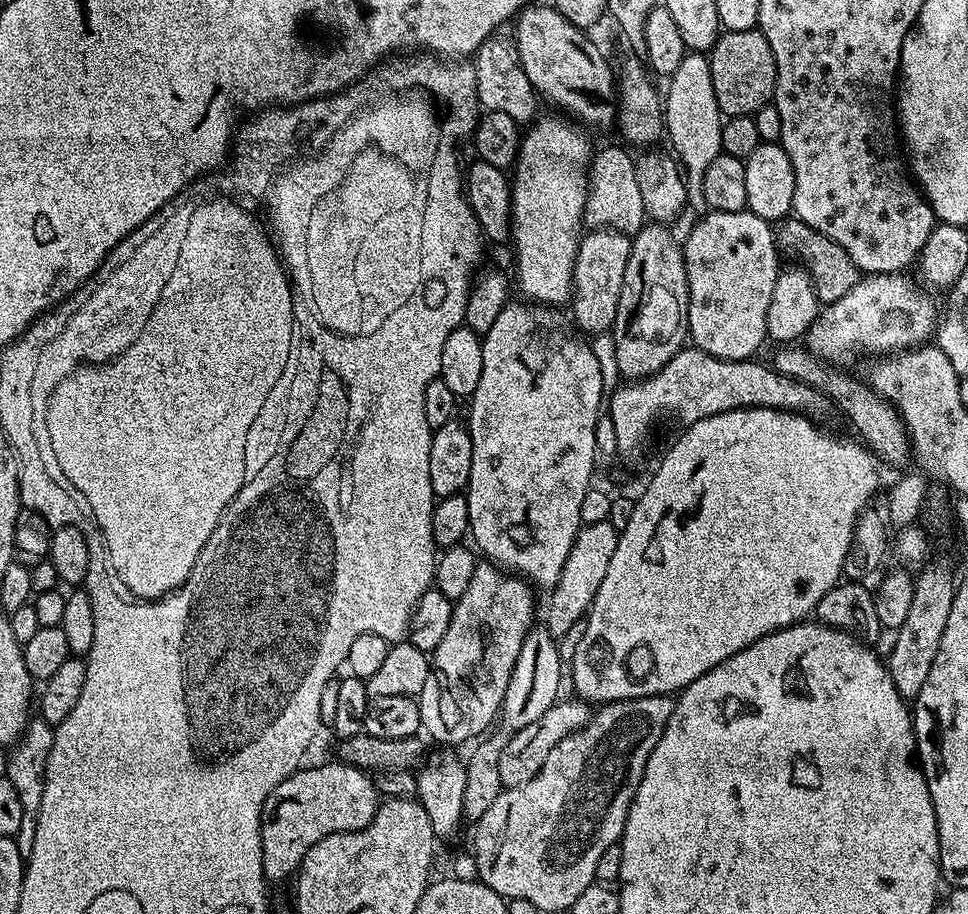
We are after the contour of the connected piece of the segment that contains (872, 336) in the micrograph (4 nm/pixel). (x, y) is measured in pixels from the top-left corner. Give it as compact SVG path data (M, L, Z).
M899 272L865 275L854 286L854 290L850 290L850 294L842 294L838 302L827 305L819 313L806 335L808 351L833 366L844 366L847 360L855 356L880 358L885 354L927 345L938 327L938 312L936 316L936 304L931 296L933 293L913 280L908 274Z

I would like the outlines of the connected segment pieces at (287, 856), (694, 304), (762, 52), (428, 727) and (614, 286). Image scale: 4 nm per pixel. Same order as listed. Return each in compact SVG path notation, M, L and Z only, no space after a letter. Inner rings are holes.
M335 762L320 764L317 768L301 767L293 776L288 776L266 798L260 815L262 830L262 866L265 881L284 880L299 869L302 858L314 842L322 842L327 836L350 832L363 832L367 824L372 823L378 807L378 791L375 779L365 769L355 768L353 764Z
M750 211L742 212L709 212L695 221L696 225L688 232L688 237L683 237L684 261L686 262L686 276L688 278L688 334L691 343L701 348L706 354L717 356L719 360L747 360L757 355L763 344L768 340L767 311L770 307L771 294L774 293L776 280L782 271L781 253L778 251L778 236L773 225L767 220L758 218Z
M759 27L721 34L708 56L708 62L717 105L725 117L755 116L759 108L775 97L774 50L770 50L770 42L766 42Z
M491 562L477 563L474 578L470 578L470 590L466 590L466 594L462 594L462 598L452 605L450 626L446 628L446 634L442 642L438 642L435 652L431 653L426 686L422 686L418 697L423 731L428 731L440 746L452 746L455 740L460 744L467 740L475 741L493 727L500 715L500 707L504 705L506 686L512 677L514 662L518 662L522 642L526 642L528 633L534 627L535 594L533 585L527 580L509 574Z
M598 228L583 233L580 253L576 255L576 265L572 271L576 309L570 312L575 327L581 333L607 333L616 323L622 278L626 278L626 262L630 262L631 249L632 236L618 231L617 228Z

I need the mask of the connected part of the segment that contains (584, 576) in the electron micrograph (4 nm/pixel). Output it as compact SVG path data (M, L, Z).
M600 518L593 524L585 523L574 538L574 546L566 558L566 566L562 568L562 578L555 588L551 589L552 605L548 608L546 627L551 636L563 638L566 630L574 626L574 622L584 620L588 615L594 598L598 594L598 586L602 586L602 578L606 578L606 569L610 566L610 558L614 558L614 550L620 541L618 529L609 524L607 519Z

